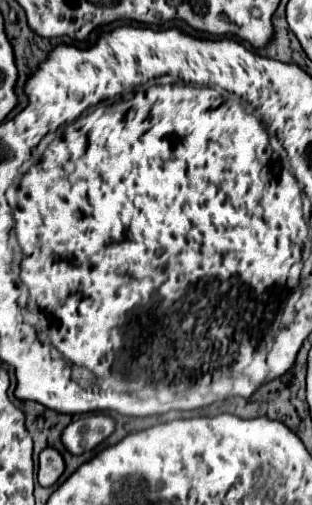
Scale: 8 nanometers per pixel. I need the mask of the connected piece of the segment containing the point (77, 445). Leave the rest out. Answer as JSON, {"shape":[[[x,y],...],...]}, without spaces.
{"shape":[[[88,416],[68,424],[60,436],[64,448],[70,454],[82,454],[94,450],[102,440],[106,440],[114,430],[114,420],[110,416]]]}

